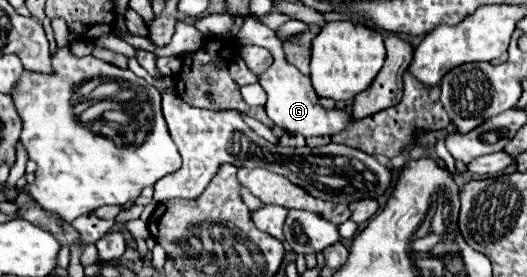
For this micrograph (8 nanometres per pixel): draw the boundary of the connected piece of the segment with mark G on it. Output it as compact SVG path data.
M277 39L277 45L271 49L271 55L273 55L273 65L265 73L259 75L259 85L267 93L265 111L267 111L269 119L275 121L277 127L285 129L287 133L301 133L303 137L311 137L311 135L337 133L337 131L345 129L347 123L353 121L353 117L345 111L323 109L319 105L319 97L313 93L311 79L307 75L303 75L301 71L297 71L291 63L285 61L281 39Z

